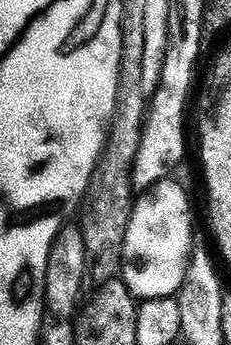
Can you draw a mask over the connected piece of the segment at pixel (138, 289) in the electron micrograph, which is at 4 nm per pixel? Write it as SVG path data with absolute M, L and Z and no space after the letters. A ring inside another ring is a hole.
M170 177L144 192L132 206L121 274L135 299L142 301L176 296L184 281L194 241L191 203L181 184Z

